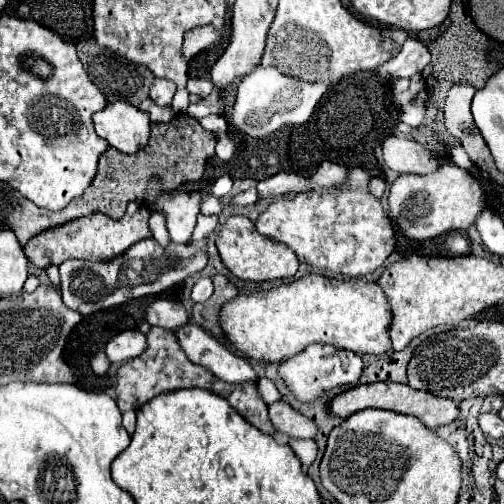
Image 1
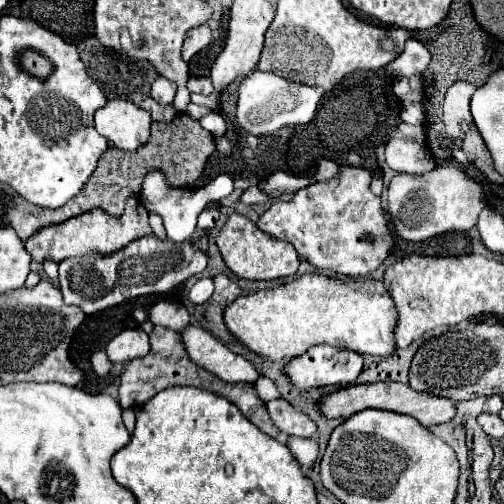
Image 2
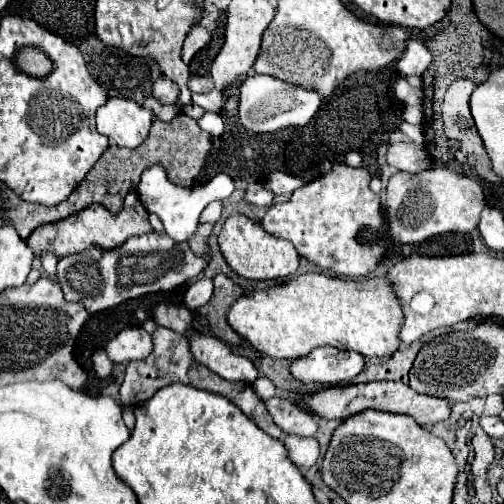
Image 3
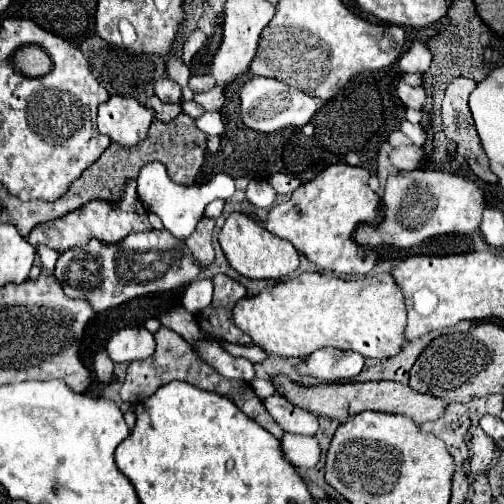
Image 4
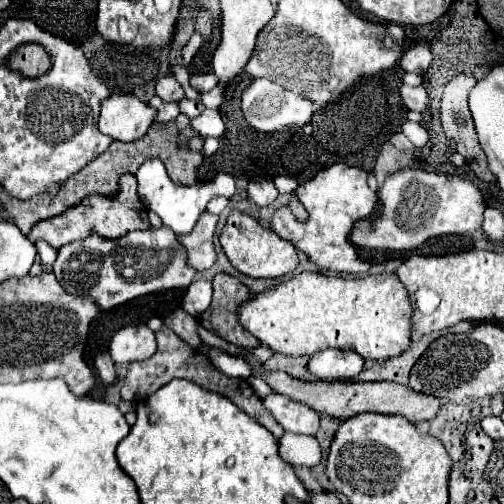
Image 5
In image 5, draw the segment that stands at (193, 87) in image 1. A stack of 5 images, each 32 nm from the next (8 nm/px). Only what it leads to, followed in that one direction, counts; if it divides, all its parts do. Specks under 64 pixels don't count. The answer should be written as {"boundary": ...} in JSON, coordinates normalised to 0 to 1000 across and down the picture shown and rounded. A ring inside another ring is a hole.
{"boundary":[[[385,147],[377,155],[377,167],[393,179],[393,183],[413,183],[433,167],[433,155],[425,147]]]}

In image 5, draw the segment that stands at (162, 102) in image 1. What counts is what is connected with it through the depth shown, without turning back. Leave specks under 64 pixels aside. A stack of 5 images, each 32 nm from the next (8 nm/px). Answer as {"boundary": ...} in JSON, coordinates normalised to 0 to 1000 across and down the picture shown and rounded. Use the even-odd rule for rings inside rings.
{"boundary":[[[325,151],[310,163],[310,187],[329,202],[357,202],[365,194],[361,171],[349,163],[345,151]]]}

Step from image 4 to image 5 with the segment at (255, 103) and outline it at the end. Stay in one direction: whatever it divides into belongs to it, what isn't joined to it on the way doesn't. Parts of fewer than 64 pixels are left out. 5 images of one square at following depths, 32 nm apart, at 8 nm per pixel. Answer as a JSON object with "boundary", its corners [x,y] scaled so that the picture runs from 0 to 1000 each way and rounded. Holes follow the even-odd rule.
{"boundary":[[[504,159],[480,187],[480,222],[484,234],[496,242],[496,250],[520,258],[520,262],[548,262],[567,250],[603,250],[615,242],[623,226],[623,206],[615,198],[603,198],[599,190],[587,190],[575,179],[556,175],[552,167],[540,167],[536,159]]]}

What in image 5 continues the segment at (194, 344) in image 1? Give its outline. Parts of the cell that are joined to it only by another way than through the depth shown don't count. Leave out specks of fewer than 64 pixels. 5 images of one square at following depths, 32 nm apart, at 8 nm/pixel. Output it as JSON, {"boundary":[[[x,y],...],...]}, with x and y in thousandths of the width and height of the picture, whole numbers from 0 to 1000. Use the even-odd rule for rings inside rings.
{"boundary":[[[401,687],[401,694],[413,702],[417,718],[448,746],[456,750],[492,750],[500,746],[500,726],[488,722],[480,710],[464,710],[448,698],[437,698],[433,690],[417,690],[417,687]]]}

